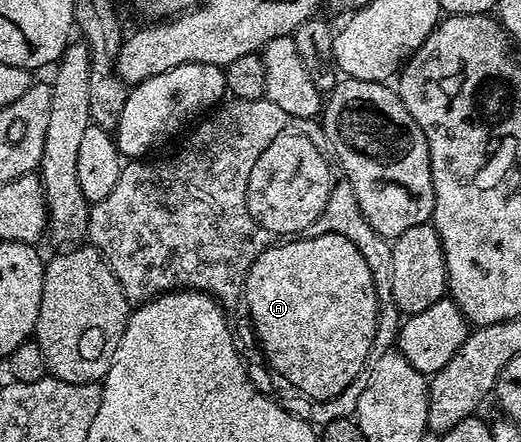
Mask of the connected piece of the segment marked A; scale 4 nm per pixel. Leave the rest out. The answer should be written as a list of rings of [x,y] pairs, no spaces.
[[[328,232],[325,235],[306,236],[298,240],[285,241],[282,244],[265,248],[252,263],[251,270],[245,279],[245,294],[243,297],[245,307],[247,306],[255,334],[261,344],[268,364],[289,384],[299,390],[303,395],[309,397],[310,401],[329,400],[343,392],[355,377],[362,375],[366,369],[370,352],[374,349],[374,336],[377,329],[378,310],[380,304],[377,298],[377,291],[374,286],[374,279],[371,277],[371,270],[367,260],[359,252],[350,239],[343,235]]]

